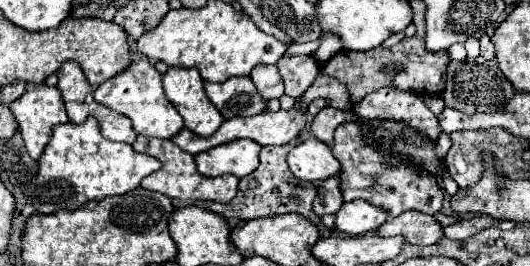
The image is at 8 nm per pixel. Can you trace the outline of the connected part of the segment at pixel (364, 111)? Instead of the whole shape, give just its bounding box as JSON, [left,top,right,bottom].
[354,87,440,139]

